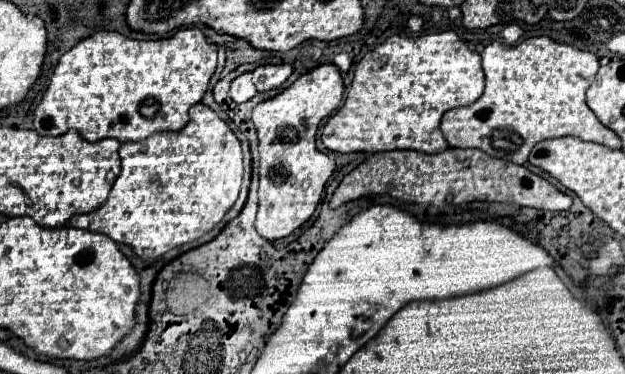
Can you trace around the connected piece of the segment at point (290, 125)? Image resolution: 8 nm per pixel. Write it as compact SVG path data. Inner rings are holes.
M323 63L301 75L291 87L253 109L259 135L259 211L255 229L267 241L283 239L299 229L317 209L335 161L317 151L315 135L321 119L329 117L343 99L343 79L333 63Z

